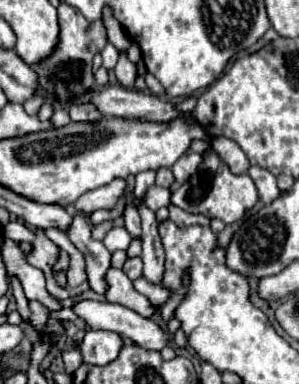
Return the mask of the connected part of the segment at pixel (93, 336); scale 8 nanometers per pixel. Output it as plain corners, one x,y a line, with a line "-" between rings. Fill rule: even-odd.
78,317
74,321
75,325
85,330
85,339
81,341
81,353
83,361
89,365
109,365
113,359
117,359
123,339
113,333
113,331
95,331
86,329
86,322

